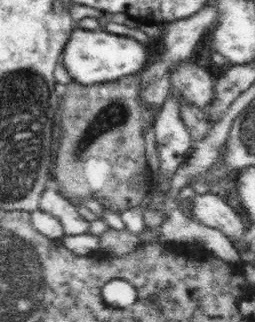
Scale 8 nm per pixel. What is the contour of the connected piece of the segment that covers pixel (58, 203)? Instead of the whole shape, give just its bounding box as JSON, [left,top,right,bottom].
[39,188,90,235]

